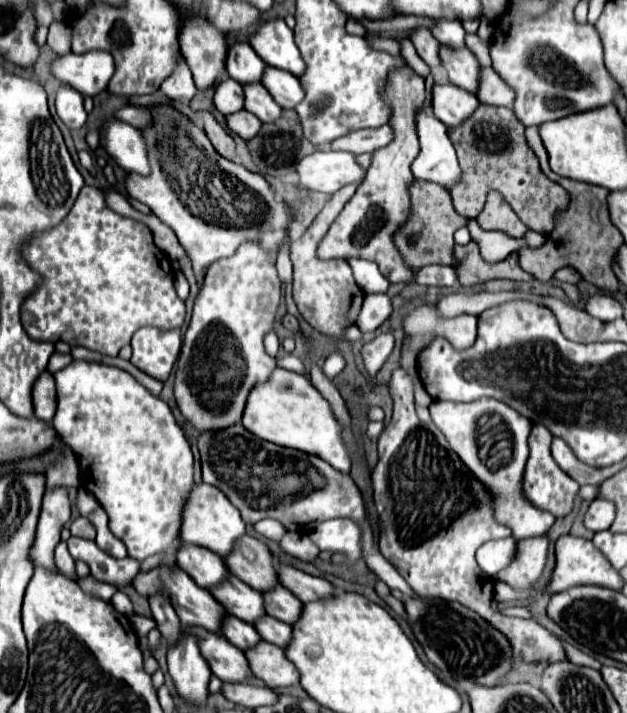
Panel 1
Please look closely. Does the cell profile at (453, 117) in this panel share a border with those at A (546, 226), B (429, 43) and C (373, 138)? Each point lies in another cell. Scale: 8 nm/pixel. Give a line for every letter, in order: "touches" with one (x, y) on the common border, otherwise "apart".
A: touches (467, 118)
B: apart
C: apart

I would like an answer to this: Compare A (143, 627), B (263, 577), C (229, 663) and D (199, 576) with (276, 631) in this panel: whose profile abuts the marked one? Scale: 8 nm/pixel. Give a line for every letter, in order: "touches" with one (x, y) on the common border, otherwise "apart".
A: apart
B: apart
C: apart
D: apart

